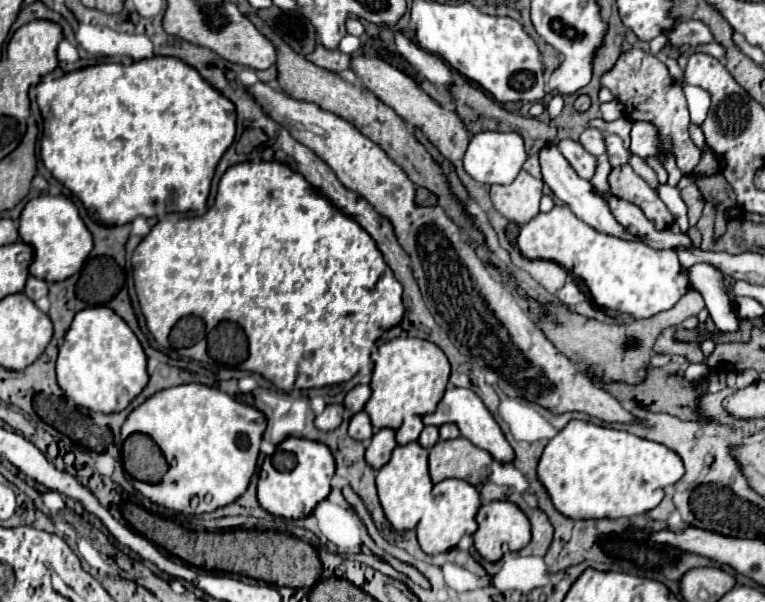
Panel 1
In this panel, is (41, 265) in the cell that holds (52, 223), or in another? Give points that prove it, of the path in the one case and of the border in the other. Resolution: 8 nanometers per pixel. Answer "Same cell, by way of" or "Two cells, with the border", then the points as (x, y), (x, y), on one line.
Same cell, by way of (40, 244)

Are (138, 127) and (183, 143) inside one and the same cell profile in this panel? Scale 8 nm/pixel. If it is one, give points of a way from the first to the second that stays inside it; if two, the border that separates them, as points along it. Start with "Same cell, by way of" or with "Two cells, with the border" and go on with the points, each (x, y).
Same cell, by way of (145, 119)

